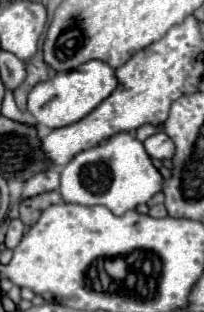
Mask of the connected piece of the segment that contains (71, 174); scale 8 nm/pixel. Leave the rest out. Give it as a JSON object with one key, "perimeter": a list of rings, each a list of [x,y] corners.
{"perimeter":[[[124,132],[114,134],[112,138],[104,140],[100,146],[76,154],[76,158],[72,158],[62,168],[62,176],[60,176],[60,194],[62,194],[64,202],[82,204],[82,206],[102,204],[102,206],[110,208],[114,214],[124,214],[126,210],[134,210],[138,204],[146,204],[160,190],[162,190],[162,176],[160,176],[160,172],[152,166],[150,156],[146,154],[142,142],[138,142],[130,132],[128,134],[124,134]]]}

